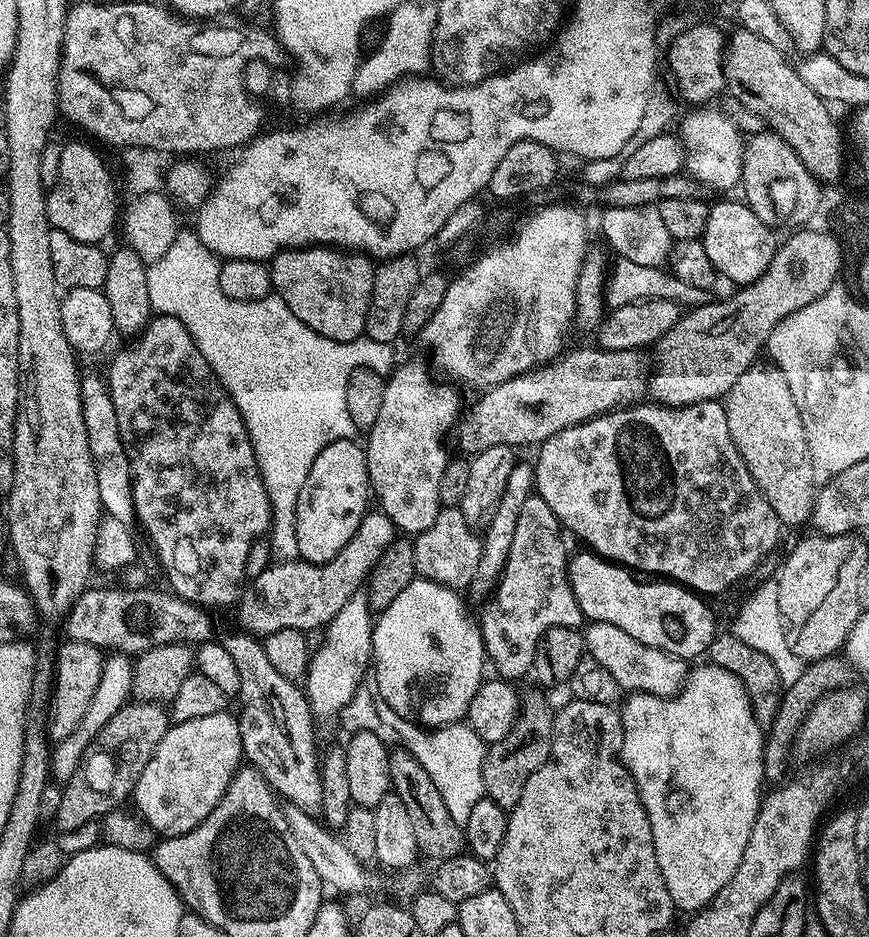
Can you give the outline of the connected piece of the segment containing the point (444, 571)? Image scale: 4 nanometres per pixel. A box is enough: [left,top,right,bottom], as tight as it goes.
[414,507,484,590]

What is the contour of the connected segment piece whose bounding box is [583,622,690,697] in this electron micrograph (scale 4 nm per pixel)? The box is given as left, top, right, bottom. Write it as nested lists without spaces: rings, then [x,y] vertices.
[[[592,622],[583,629],[585,651],[596,662],[600,662],[614,677],[614,682],[628,694],[645,692],[651,696],[675,696],[684,687],[690,673],[689,661],[680,656],[670,656],[667,652],[654,646],[646,646],[638,642],[638,638],[630,638],[626,630],[618,630],[618,626],[610,626],[610,622]]]

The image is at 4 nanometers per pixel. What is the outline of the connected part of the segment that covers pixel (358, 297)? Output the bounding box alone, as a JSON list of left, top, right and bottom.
[270,246,377,342]

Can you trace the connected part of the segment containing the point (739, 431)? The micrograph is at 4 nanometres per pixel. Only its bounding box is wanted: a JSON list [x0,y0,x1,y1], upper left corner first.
[722,363,818,525]

